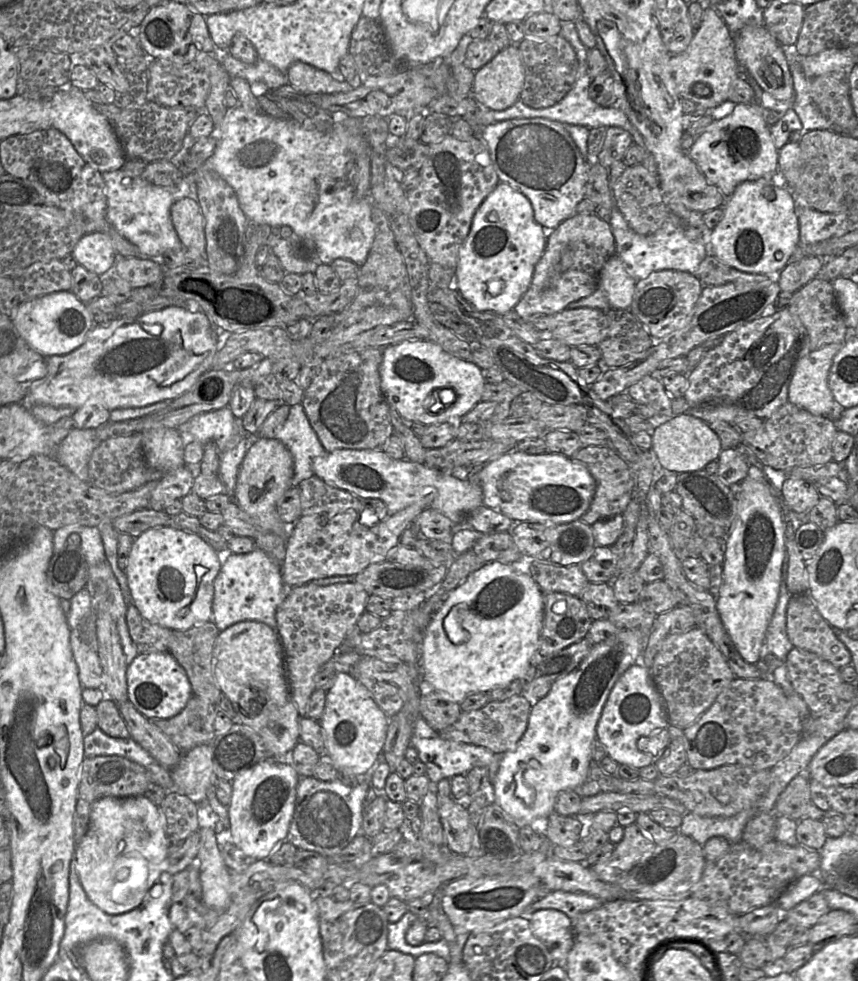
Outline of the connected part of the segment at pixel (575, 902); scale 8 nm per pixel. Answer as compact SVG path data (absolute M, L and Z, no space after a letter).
M551 891L544 897L534 901L523 916L530 917L531 913L539 909L555 909L563 912L573 920L583 912L601 907L604 902L600 898L585 893Z

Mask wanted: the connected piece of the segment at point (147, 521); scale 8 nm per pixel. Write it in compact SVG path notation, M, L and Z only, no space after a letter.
M139 509L113 521L114 528L123 534L138 537L143 532L154 527L172 527L171 515L165 511Z

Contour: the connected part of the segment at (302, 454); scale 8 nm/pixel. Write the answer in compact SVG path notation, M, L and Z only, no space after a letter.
M301 403L290 407L289 415L276 432L275 439L281 441L290 451L294 472L292 487L314 475L312 463L326 453Z

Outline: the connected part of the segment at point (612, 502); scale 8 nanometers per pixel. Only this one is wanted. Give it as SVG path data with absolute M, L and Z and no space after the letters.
M609 446L582 447L570 458L584 464L596 482L592 502L581 521L592 526L601 519L623 514L634 491L633 471L628 463Z

